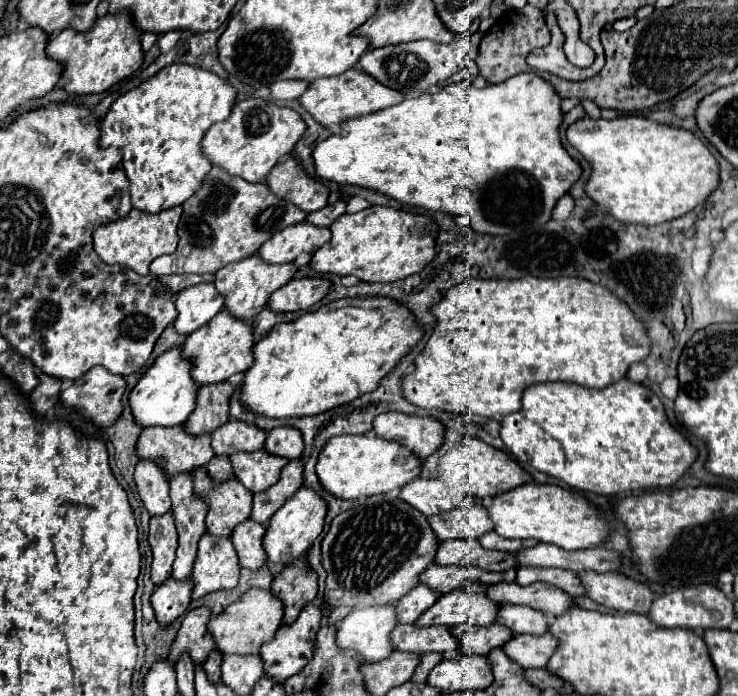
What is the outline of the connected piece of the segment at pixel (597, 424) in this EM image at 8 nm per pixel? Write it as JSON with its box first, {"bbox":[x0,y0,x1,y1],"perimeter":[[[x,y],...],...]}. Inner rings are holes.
{"bbox":[501,378,699,496],"perimeter":[[[623,378],[603,390],[593,390],[561,380],[535,384],[525,390],[523,408],[503,418],[501,438],[523,464],[529,464],[557,480],[563,480],[577,490],[603,496],[617,496],[635,488],[669,488],[681,480],[681,476],[699,456],[699,448],[671,426],[665,408],[655,392],[645,384],[631,382],[629,378]]]}

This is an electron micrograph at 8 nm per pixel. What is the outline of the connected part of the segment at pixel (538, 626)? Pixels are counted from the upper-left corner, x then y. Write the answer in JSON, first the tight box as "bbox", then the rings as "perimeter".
{"bbox":[497,604,549,634],"perimeter":[[[503,604],[497,622],[511,628],[515,634],[545,634],[549,630],[549,616],[531,606]]]}

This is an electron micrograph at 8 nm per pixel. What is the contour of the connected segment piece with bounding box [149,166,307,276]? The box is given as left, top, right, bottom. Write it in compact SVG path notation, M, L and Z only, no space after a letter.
M213 166L207 176L201 182L203 186L183 204L183 218L179 222L179 246L171 256L161 256L155 258L149 264L151 274L163 276L163 274L205 274L205 272L217 272L221 266L227 266L229 262L239 262L247 256L253 256L259 246L263 242L267 242L273 234L277 234L279 230L295 224L295 222L303 222L305 220L305 212L301 208L297 208L295 204L275 196L267 182L247 182L239 176L231 176L227 174L227 170L223 170L221 166Z

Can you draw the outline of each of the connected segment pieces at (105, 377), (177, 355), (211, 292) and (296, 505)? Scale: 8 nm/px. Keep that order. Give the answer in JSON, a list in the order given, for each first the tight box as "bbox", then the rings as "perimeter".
[{"bbox":[61,366,127,428],"perimeter":[[[95,366],[61,392],[61,402],[79,408],[83,418],[107,428],[119,420],[123,412],[121,398],[125,388],[127,380],[123,376],[113,374],[103,366]]]},{"bbox":[129,346,199,426],"perimeter":[[[173,346],[167,352],[163,352],[155,364],[141,376],[137,386],[133,388],[129,396],[129,404],[133,410],[135,422],[139,426],[177,426],[183,424],[189,414],[195,410],[195,398],[199,392],[199,384],[195,384],[191,376],[193,364],[183,356],[181,346]]]},{"bbox":[173,282,225,334],"perimeter":[[[213,282],[189,286],[177,294],[177,320],[173,322],[179,334],[191,334],[205,326],[225,304],[225,296],[215,290]]]},{"bbox":[263,486,327,564],"perimeter":[[[301,486],[269,520],[267,534],[265,534],[265,540],[263,540],[265,542],[263,548],[267,552],[267,558],[271,562],[277,562],[277,564],[287,564],[293,558],[307,554],[311,544],[315,542],[315,538],[323,530],[325,514],[327,514],[327,502],[313,488]]]}]

